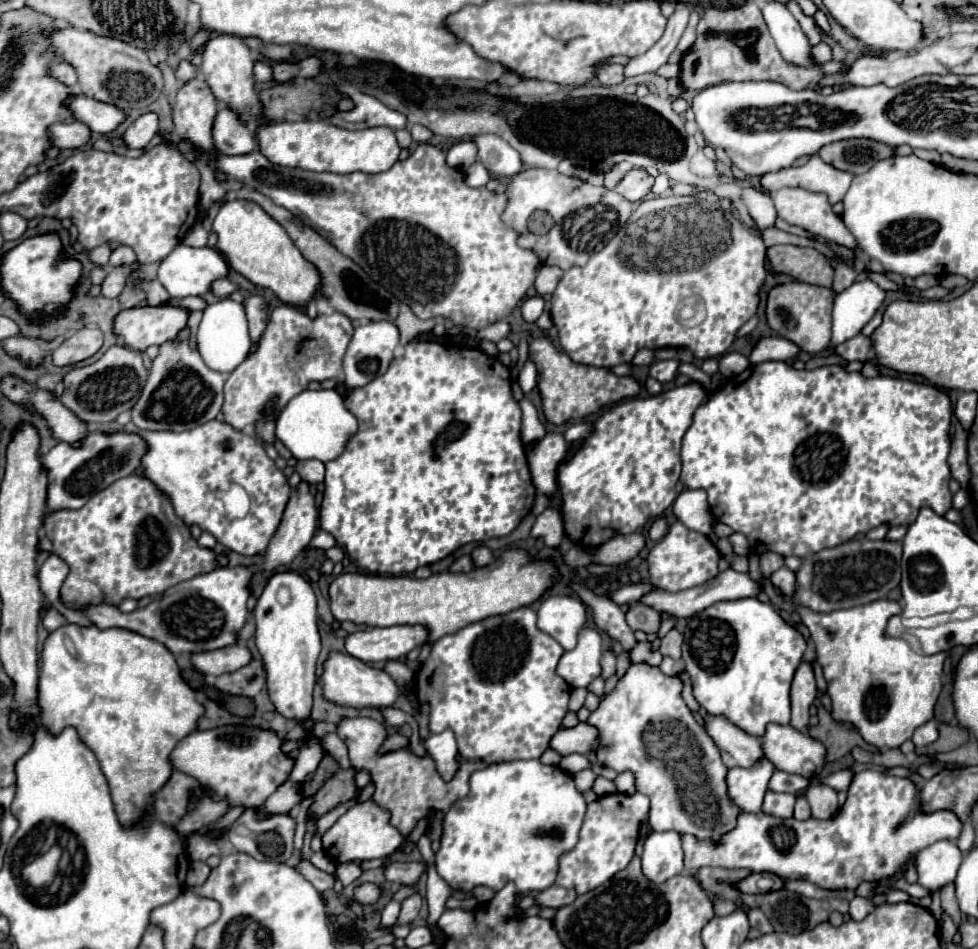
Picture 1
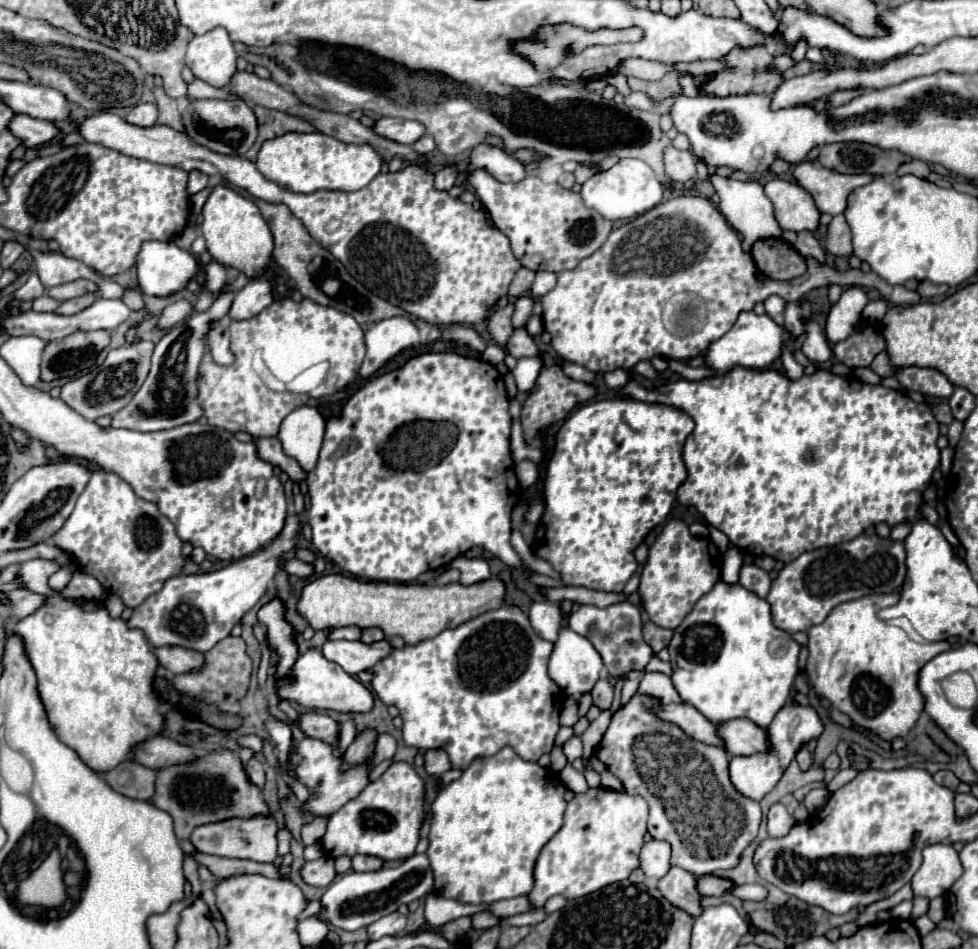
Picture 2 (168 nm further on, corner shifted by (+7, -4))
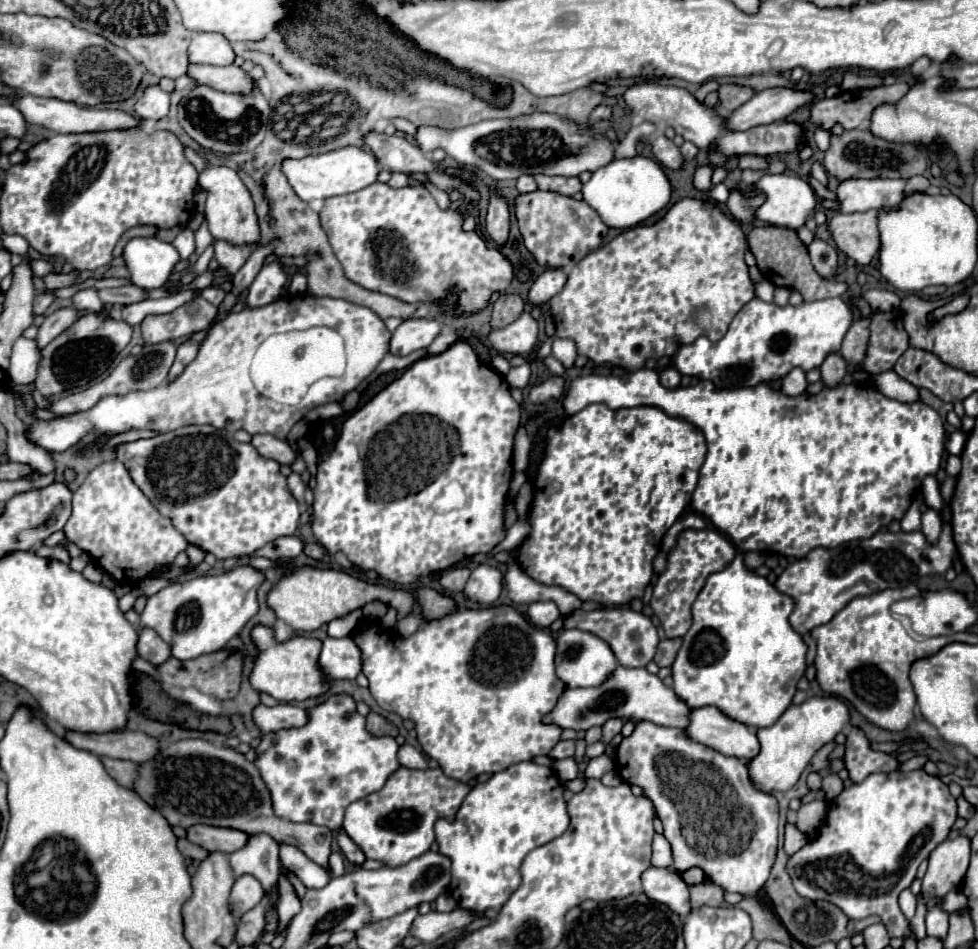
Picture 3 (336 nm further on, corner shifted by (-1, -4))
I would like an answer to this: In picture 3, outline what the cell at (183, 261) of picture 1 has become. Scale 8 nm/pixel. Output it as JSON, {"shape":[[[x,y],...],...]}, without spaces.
{"shape":[[[134,237],[126,243],[122,259],[134,285],[144,289],[158,289],[168,281],[168,275],[180,261],[180,255],[170,243],[156,237]]]}

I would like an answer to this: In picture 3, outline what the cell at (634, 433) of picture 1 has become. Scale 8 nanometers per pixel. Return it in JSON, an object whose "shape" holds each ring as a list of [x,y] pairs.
{"shape":[[[594,403],[582,409],[580,413],[568,417],[558,429],[550,429],[546,437],[546,447],[544,447],[544,457],[538,465],[538,473],[534,479],[534,499],[528,511],[528,523],[530,523],[530,533],[522,541],[522,545],[516,549],[516,561],[524,569],[528,577],[542,585],[556,585],[562,587],[570,593],[574,593],[580,601],[596,601],[602,603],[604,607],[622,607],[628,605],[632,599],[642,599],[644,589],[652,581],[654,567],[652,561],[660,551],[660,543],[664,533],[674,525],[674,521],[682,515],[684,507],[690,503],[690,495],[694,493],[696,481],[698,481],[698,471],[704,463],[706,457],[706,439],[702,433],[696,433],[696,427],[682,419],[682,417],[672,417],[664,413],[658,407],[632,407],[632,409],[610,409],[604,403]]]}

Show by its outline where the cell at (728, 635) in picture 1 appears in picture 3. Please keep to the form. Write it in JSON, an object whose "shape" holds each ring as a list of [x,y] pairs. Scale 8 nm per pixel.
{"shape":[[[736,555],[726,569],[712,573],[692,605],[694,623],[682,637],[682,647],[672,665],[672,689],[676,697],[692,709],[714,705],[730,719],[754,729],[774,725],[792,703],[796,683],[806,671],[808,647],[788,623],[792,609],[794,601],[788,595],[782,595],[766,577],[750,571],[744,565],[742,555]]]}

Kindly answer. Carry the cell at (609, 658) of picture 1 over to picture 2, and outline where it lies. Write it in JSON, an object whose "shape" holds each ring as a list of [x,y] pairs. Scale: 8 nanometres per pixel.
{"shape":[[[600,677],[590,693],[592,693],[594,705],[598,705],[600,709],[608,709],[608,707],[612,705],[612,699],[614,699],[614,687],[612,687],[612,683],[610,683],[608,677]]]}

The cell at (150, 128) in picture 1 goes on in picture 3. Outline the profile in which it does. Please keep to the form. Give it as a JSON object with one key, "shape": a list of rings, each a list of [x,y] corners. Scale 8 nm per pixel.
{"shape":[[[148,85],[142,97],[136,101],[134,111],[144,119],[162,119],[168,115],[170,109],[170,93],[162,91],[160,85]]]}

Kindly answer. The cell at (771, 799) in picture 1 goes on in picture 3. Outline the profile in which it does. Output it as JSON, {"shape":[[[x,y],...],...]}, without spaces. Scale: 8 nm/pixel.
{"shape":[[[786,825],[786,837],[784,837],[784,851],[786,855],[794,855],[796,851],[800,851],[804,845],[808,843],[808,837],[798,831],[794,825]]]}

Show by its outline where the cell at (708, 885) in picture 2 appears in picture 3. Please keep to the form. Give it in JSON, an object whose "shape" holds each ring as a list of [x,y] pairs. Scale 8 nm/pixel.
{"shape":[[[692,867],[692,869],[686,869],[686,871],[680,871],[680,877],[682,877],[688,885],[694,885],[694,883],[708,883],[704,871],[698,869],[698,867]]]}

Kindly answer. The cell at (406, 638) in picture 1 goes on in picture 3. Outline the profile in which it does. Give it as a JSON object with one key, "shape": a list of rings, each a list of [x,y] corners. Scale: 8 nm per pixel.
{"shape":[[[326,637],[322,641],[318,667],[328,679],[356,679],[362,671],[362,657],[350,637]]]}

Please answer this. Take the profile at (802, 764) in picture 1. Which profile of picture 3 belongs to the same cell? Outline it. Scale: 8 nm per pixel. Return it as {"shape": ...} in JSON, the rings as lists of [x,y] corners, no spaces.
{"shape":[[[716,707],[690,709],[688,719],[690,723],[684,731],[692,741],[744,761],[750,761],[758,755],[756,731],[722,715]]]}

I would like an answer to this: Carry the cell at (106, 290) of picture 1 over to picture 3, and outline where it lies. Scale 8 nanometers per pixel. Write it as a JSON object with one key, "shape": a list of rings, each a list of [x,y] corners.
{"shape":[[[58,309],[54,313],[50,313],[44,323],[40,325],[38,329],[38,335],[36,335],[36,345],[38,349],[44,349],[52,339],[56,339],[62,331],[66,331],[66,327],[70,327],[70,323],[74,323],[74,315],[82,315],[82,311],[76,311],[76,309]]]}

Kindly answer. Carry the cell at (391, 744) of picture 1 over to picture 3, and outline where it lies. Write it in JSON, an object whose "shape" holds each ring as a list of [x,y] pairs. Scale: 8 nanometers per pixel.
{"shape":[[[370,711],[366,719],[368,719],[366,727],[368,727],[368,731],[370,731],[370,733],[374,733],[374,735],[390,735],[390,737],[396,737],[396,735],[398,735],[396,725],[394,725],[394,723],[390,723],[386,717],[382,717],[382,715],[378,715],[378,713]]]}

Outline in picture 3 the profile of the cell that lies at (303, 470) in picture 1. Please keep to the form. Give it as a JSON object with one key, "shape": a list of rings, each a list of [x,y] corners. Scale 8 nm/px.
{"shape":[[[254,435],[252,445],[262,457],[274,459],[280,465],[292,465],[296,459],[296,453],[292,451],[292,447],[274,435]]]}

